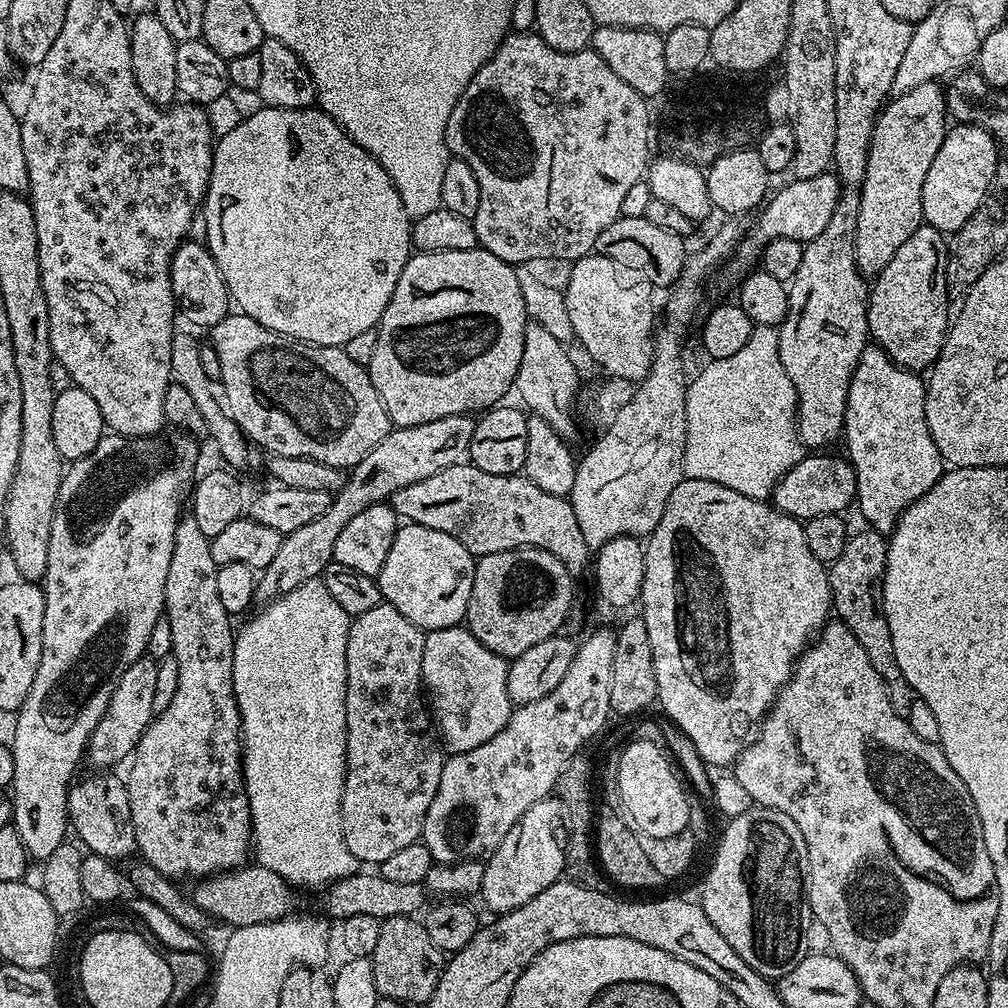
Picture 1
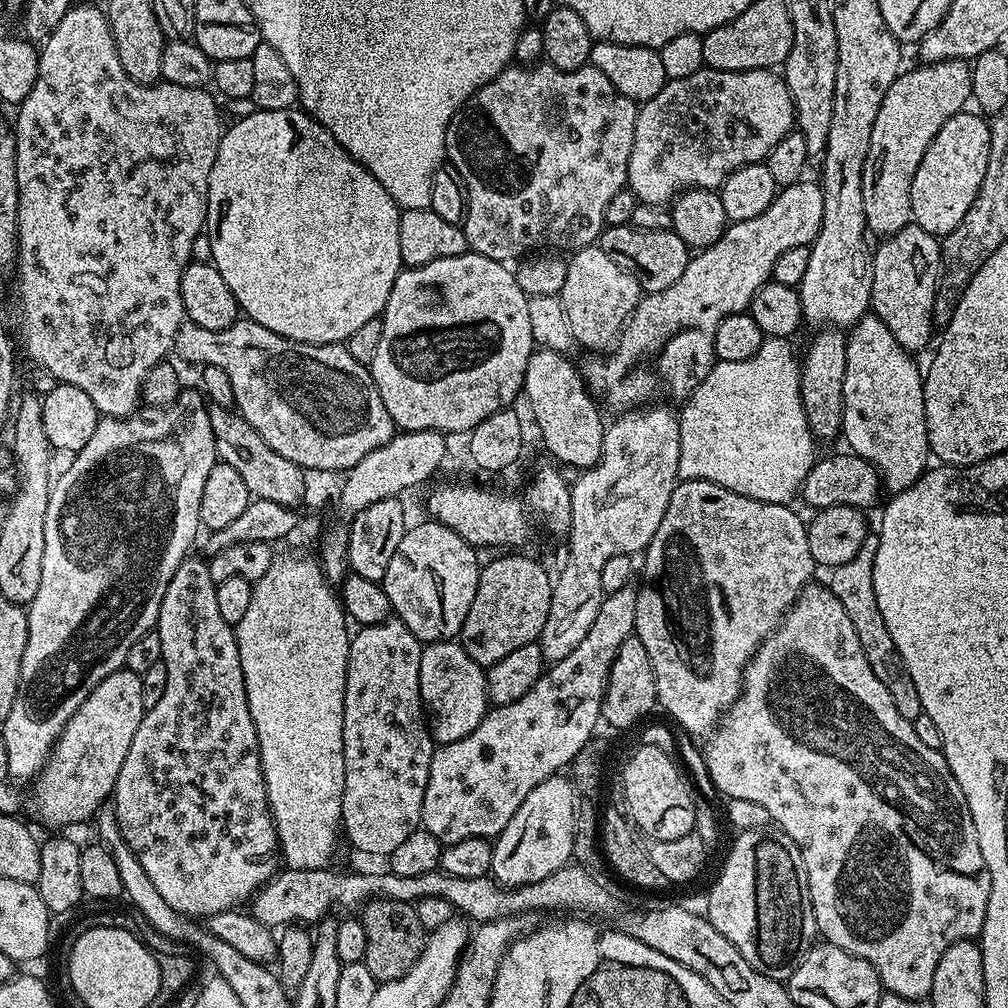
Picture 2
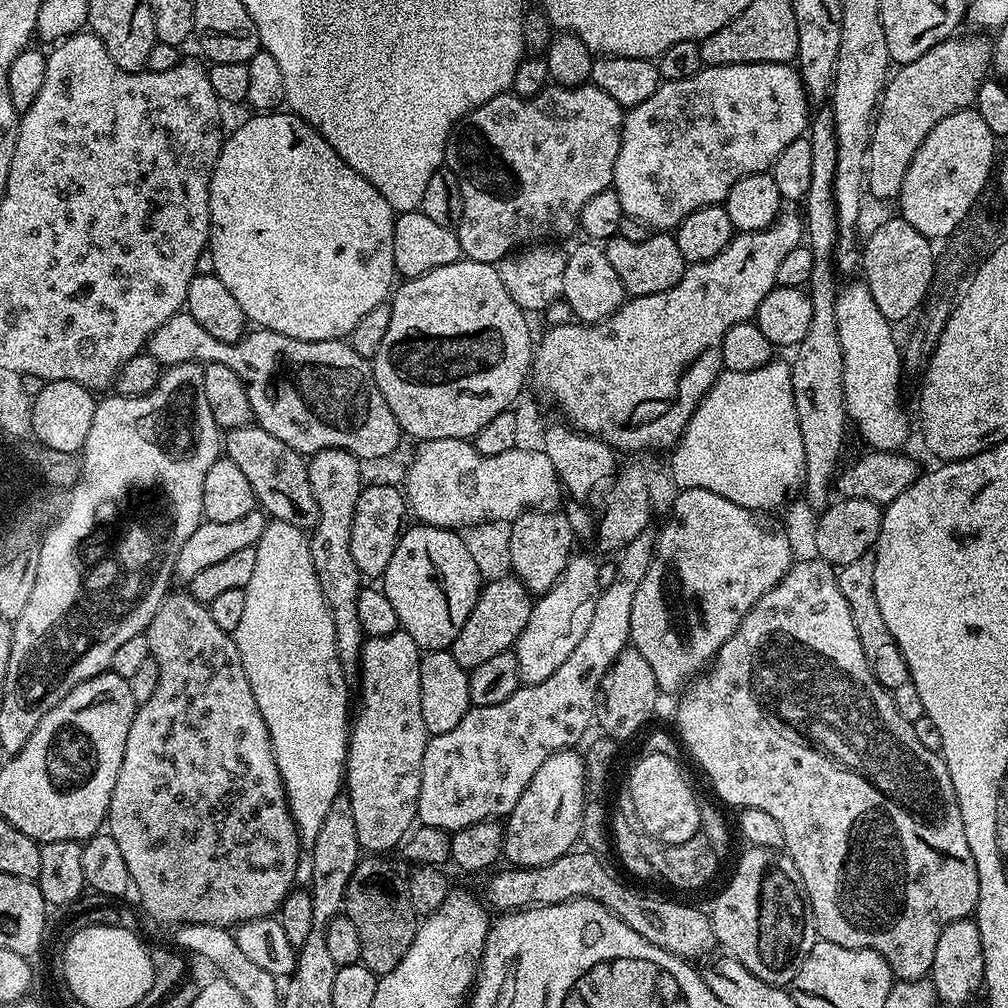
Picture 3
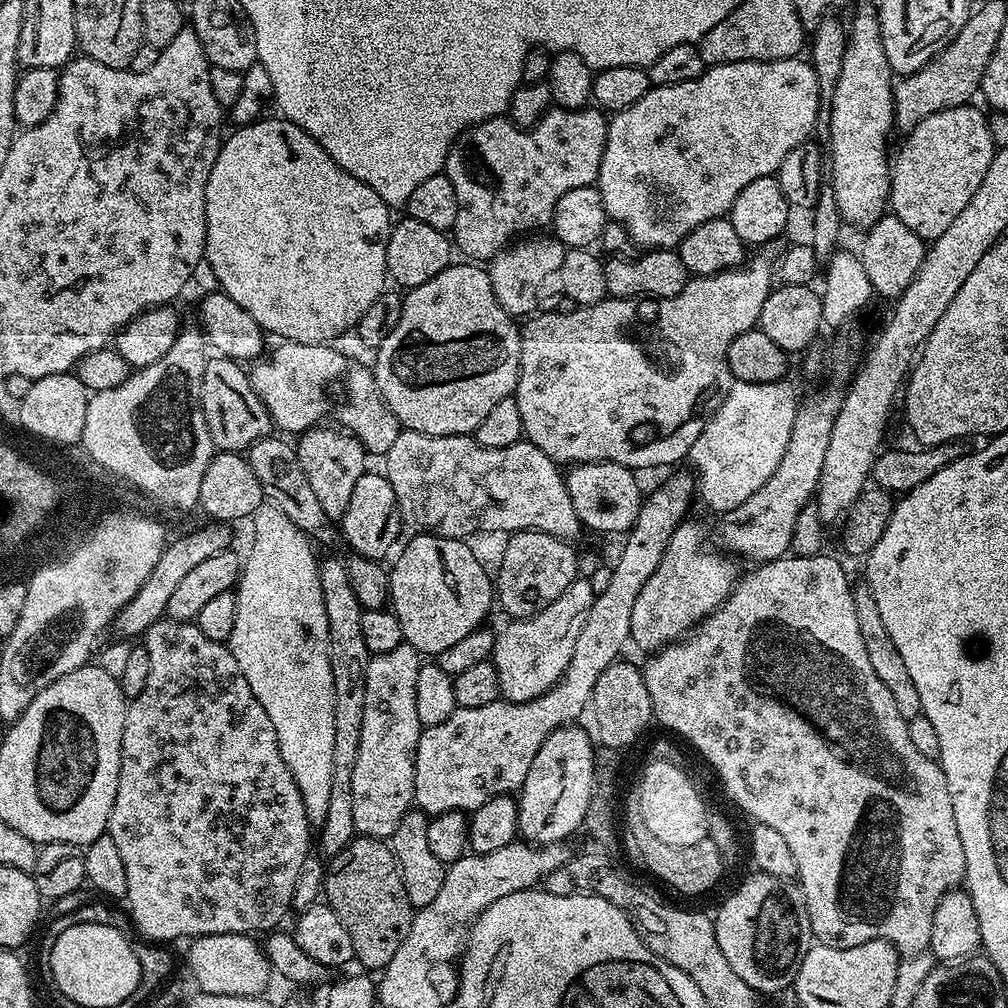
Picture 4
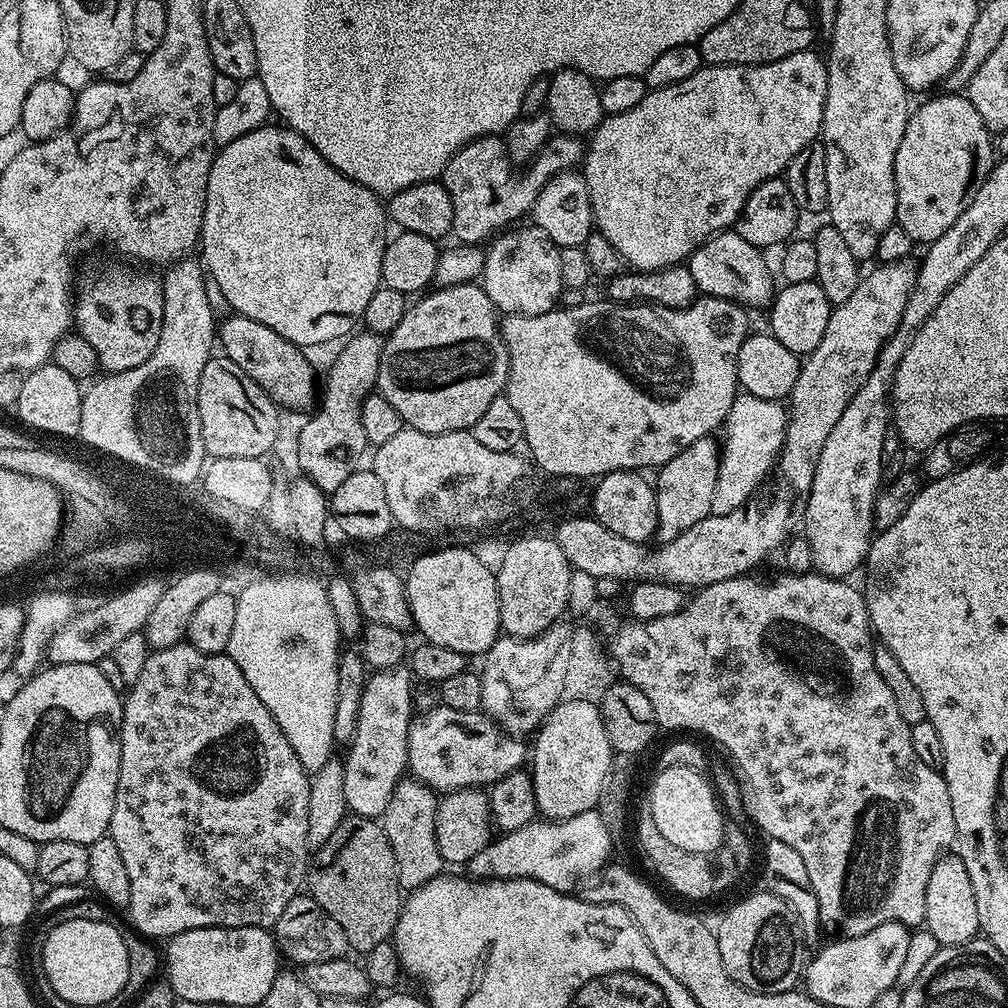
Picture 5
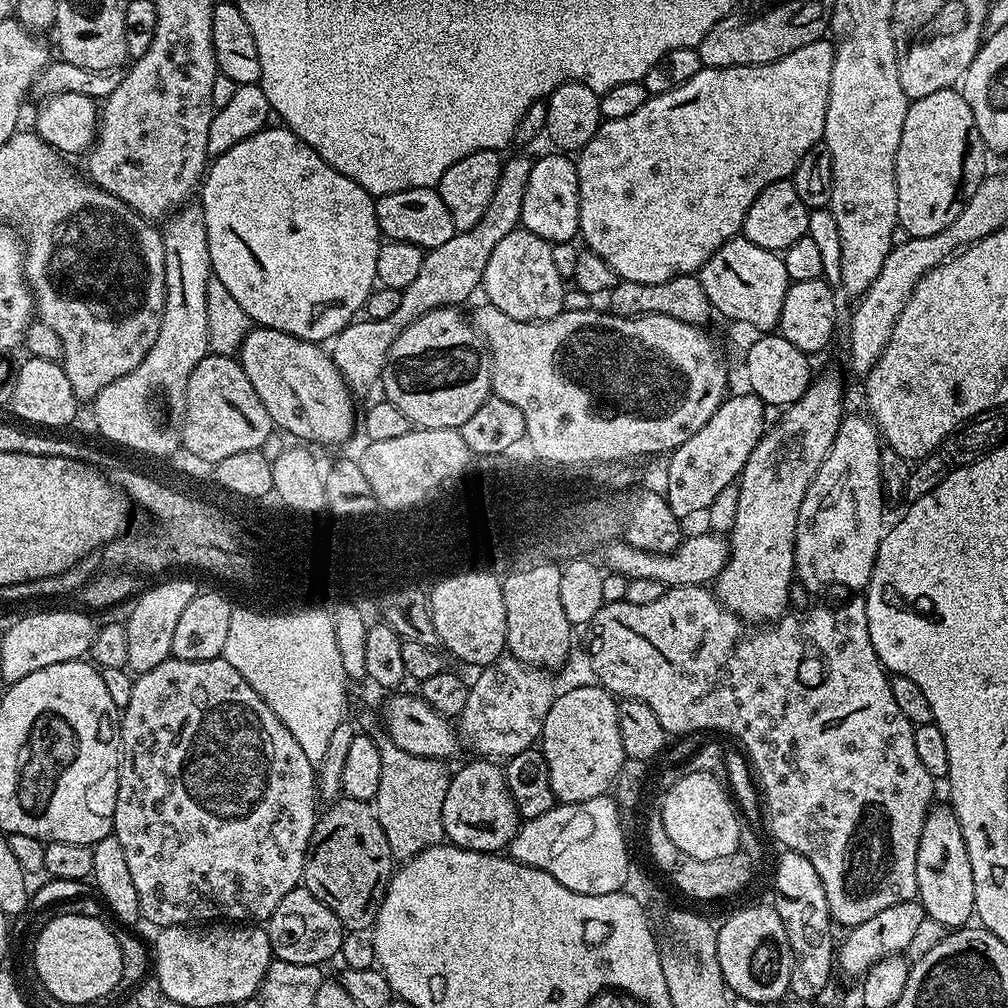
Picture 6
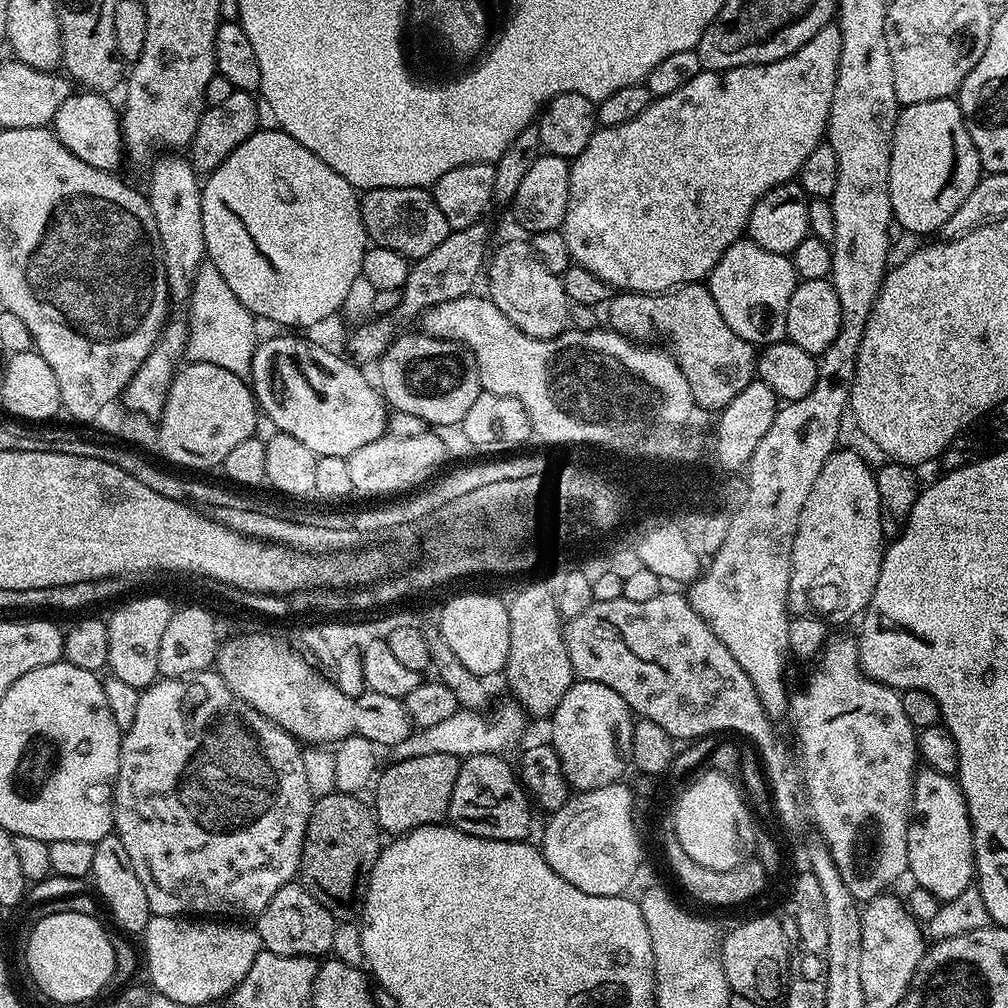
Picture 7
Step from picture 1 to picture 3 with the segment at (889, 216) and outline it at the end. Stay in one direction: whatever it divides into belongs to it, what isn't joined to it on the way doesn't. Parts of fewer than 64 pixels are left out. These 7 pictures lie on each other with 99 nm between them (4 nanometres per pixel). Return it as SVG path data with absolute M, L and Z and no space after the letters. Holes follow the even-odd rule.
M957 35L943 40L938 46L926 50L922 58L899 65L889 75L874 117L872 140L868 144L866 188L871 195L873 192L880 200L899 197L906 170L910 170L918 146L926 142L926 134L930 134L942 118L950 118L950 114L975 105L982 82L990 76L994 44L984 37L987 35L972 35L976 36Z

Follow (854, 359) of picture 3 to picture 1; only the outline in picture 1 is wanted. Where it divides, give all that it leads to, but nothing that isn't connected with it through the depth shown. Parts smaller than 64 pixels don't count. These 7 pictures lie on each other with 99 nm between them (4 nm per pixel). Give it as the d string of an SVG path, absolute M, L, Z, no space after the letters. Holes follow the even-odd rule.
M869 346L862 350L858 358L858 366L852 375L846 414L844 415L844 431L842 444L848 447L847 459L856 475L855 503L860 504L860 512L869 529L874 532L891 533L896 527L900 515L916 500L921 500L938 482L938 478L946 471L944 459L940 457L938 446L934 446L934 438L926 422L926 384L917 373L900 367L893 362L880 348Z

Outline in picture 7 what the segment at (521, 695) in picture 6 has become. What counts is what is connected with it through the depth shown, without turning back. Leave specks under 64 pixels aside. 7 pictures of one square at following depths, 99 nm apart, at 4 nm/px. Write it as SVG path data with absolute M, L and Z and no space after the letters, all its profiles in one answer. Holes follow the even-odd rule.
M508 698L505 704L498 704L487 714L483 711L457 710L454 714L450 714L450 718L445 718L444 721L438 722L435 726L413 731L402 742L398 742L391 748L391 759L393 761L405 760L422 754L450 754L463 758L486 754L487 752L507 753L507 748L514 747L523 738L524 727L530 723L530 720L524 707L517 704L515 699ZM488 714L489 716L484 716Z

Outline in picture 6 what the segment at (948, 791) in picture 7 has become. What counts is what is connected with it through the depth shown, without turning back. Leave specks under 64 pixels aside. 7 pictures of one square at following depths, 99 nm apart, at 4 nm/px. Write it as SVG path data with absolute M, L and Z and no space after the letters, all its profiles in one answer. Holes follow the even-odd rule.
M936 806L929 811L918 844L916 873L916 894L927 919L942 922L946 930L963 928L973 919L976 907L974 870L970 866L970 854L966 854L966 838L962 838L960 823L951 807Z

